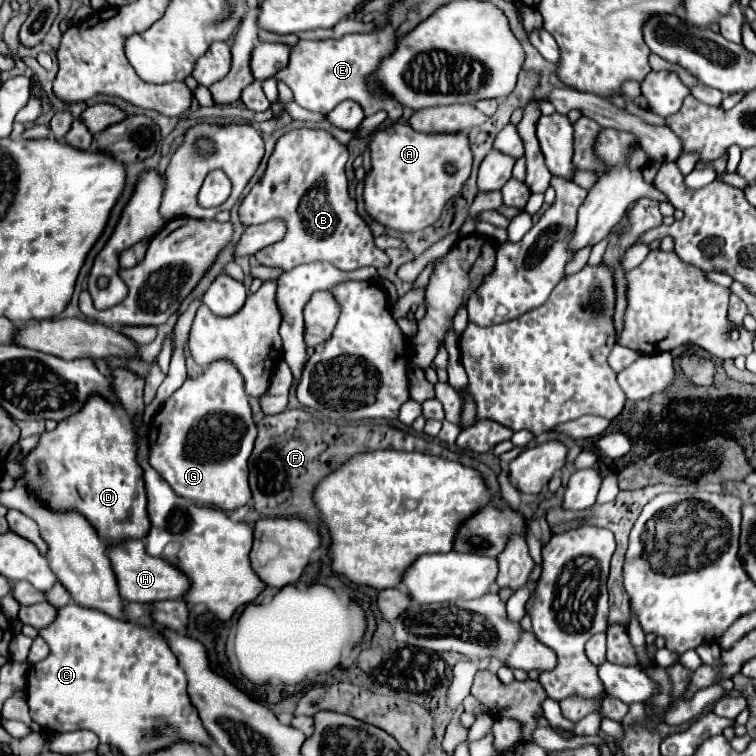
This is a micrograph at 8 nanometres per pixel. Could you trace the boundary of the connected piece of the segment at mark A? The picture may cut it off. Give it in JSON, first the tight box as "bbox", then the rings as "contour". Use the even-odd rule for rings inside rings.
{"bbox":[362,120,472,234],"contour":[[[400,120],[400,122],[388,124],[384,130],[380,128],[372,134],[370,162],[372,162],[372,168],[370,168],[368,176],[364,178],[364,192],[362,192],[364,210],[368,212],[368,216],[372,220],[382,224],[384,228],[410,234],[410,232],[418,232],[418,230],[424,230],[426,226],[434,224],[440,218],[446,202],[462,190],[462,186],[466,184],[466,180],[470,178],[470,172],[472,172],[472,150],[470,150],[466,132],[424,134],[424,132],[414,132],[404,120]],[[448,162],[458,168],[458,172],[454,176],[448,176],[444,172],[444,166]]]}

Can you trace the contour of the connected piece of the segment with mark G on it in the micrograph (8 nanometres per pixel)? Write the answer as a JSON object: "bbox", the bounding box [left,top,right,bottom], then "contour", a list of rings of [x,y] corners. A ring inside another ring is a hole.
{"bbox":[150,360,256,512],"contour":[[[216,360],[204,374],[186,380],[150,424],[150,466],[170,488],[196,504],[232,512],[252,498],[248,486],[248,458],[256,440],[256,424],[244,392],[244,378],[230,360]]]}

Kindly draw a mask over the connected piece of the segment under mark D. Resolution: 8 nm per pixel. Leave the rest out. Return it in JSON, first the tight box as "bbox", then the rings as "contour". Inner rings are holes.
{"bbox":[18,368,148,544],"contour":[[[126,368],[112,370],[112,390],[116,402],[108,402],[100,394],[92,394],[78,414],[68,416],[64,422],[58,422],[54,432],[44,432],[40,436],[38,448],[20,458],[18,462],[26,468],[24,482],[44,500],[50,508],[56,510],[78,510],[96,532],[110,544],[124,538],[144,538],[148,534],[148,514],[146,514],[146,488],[144,488],[144,470],[138,464],[138,434],[134,420],[144,408],[144,378]]]}

